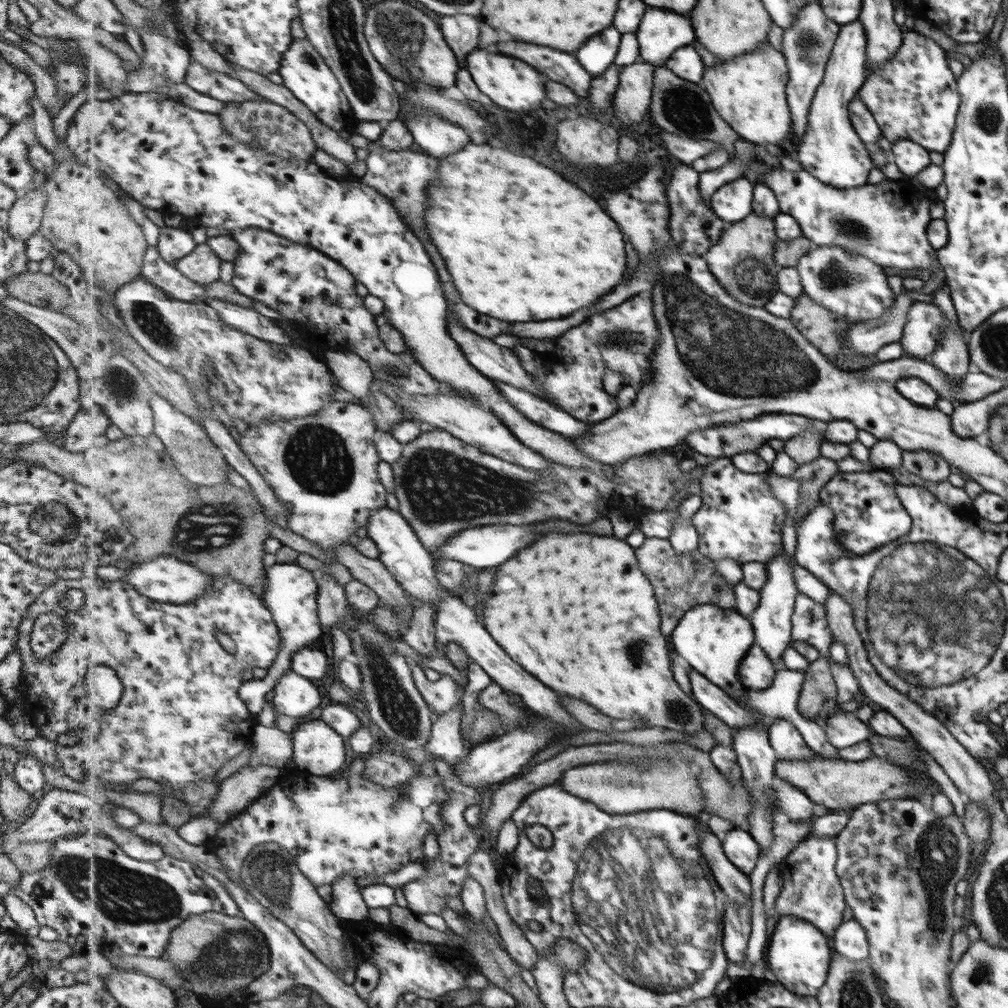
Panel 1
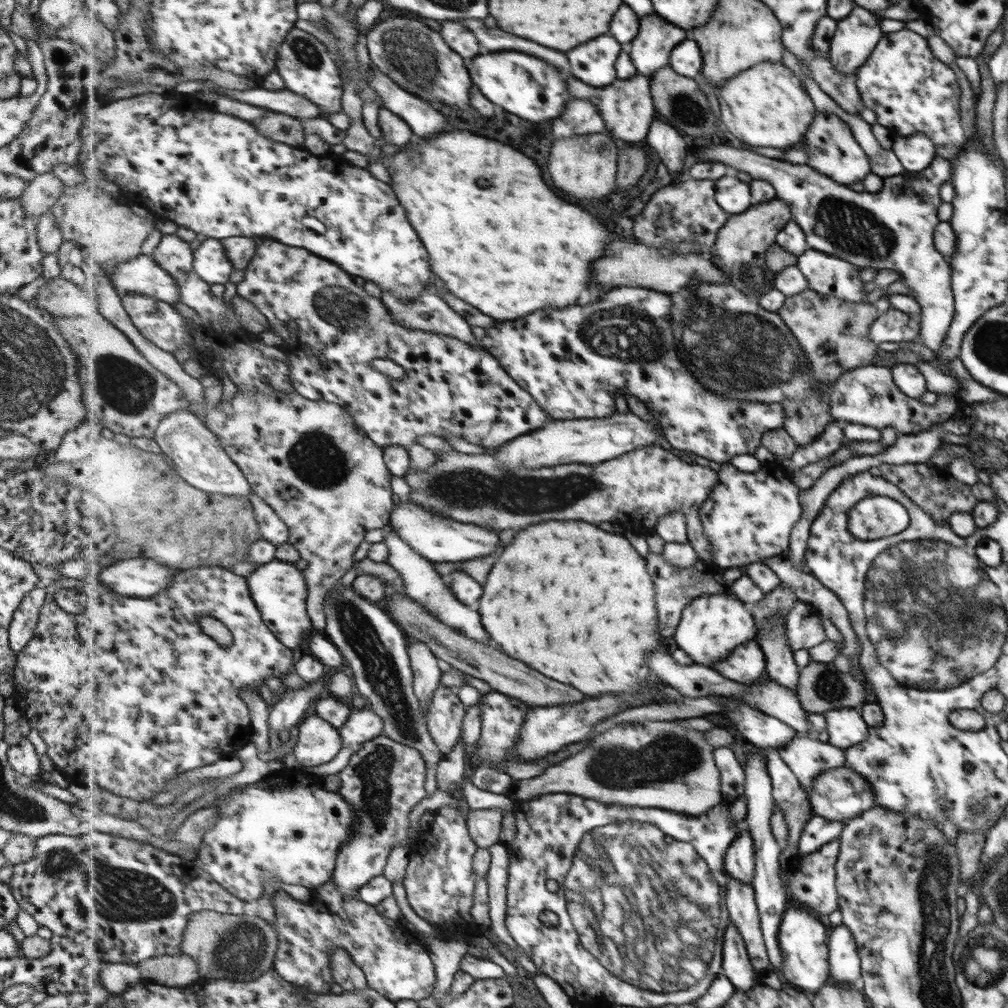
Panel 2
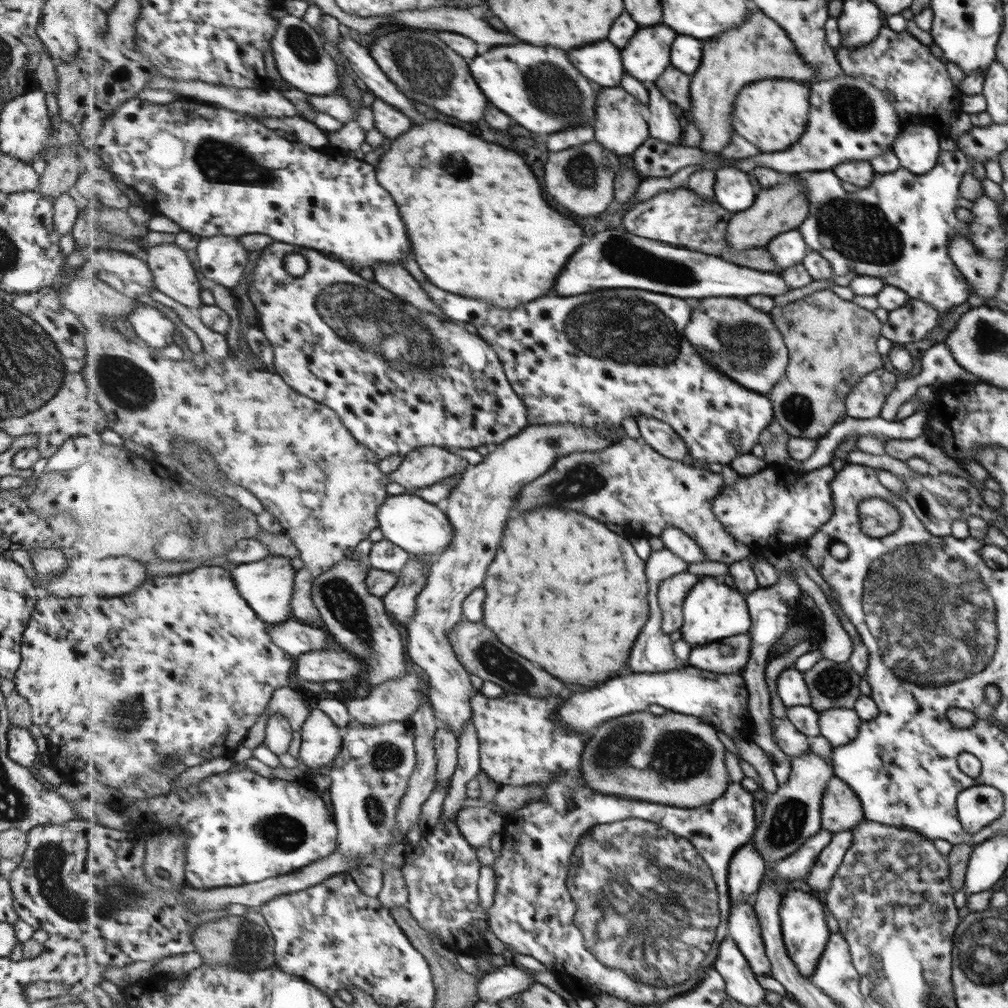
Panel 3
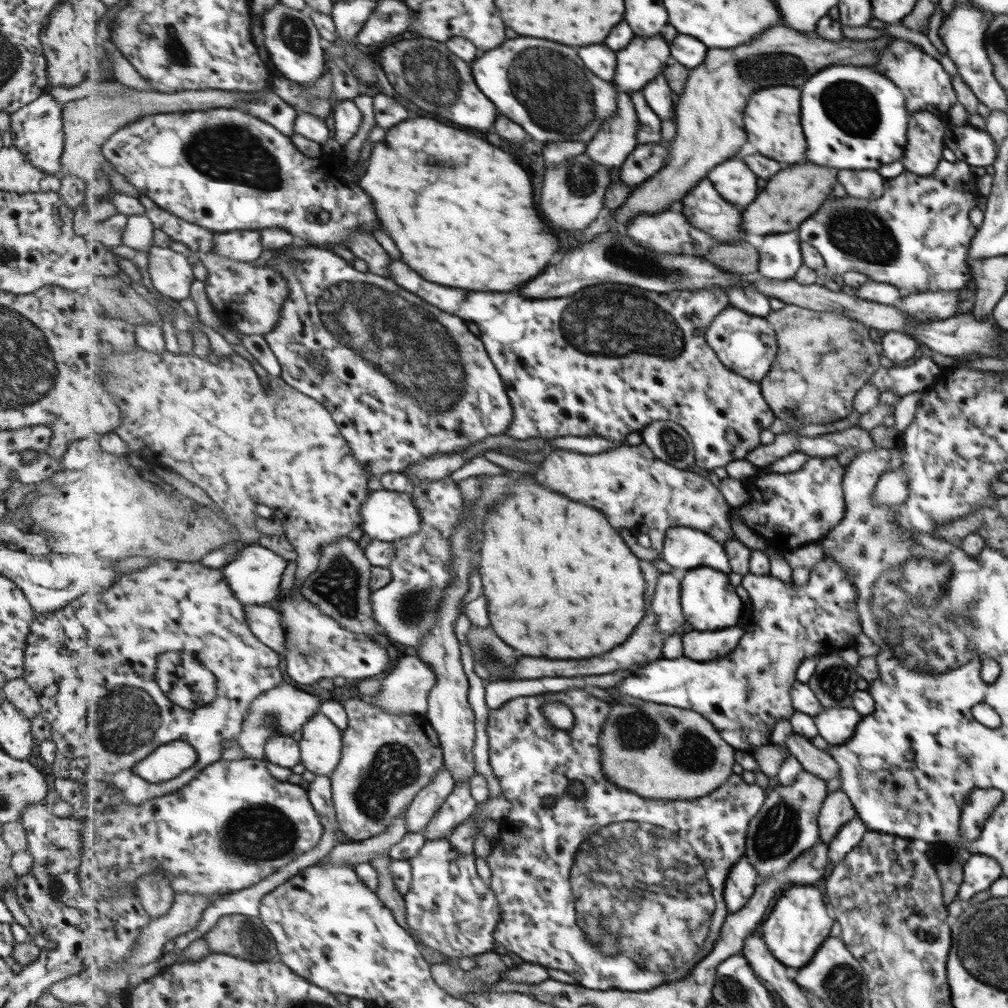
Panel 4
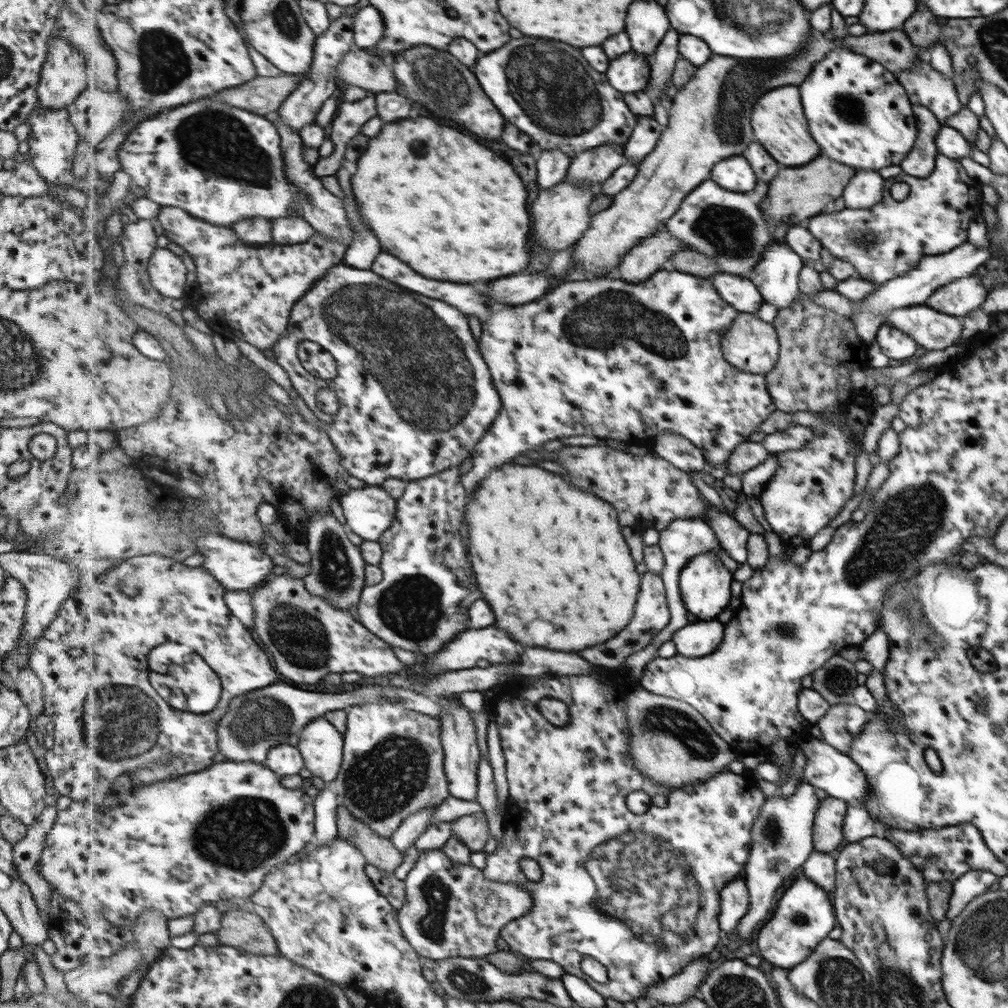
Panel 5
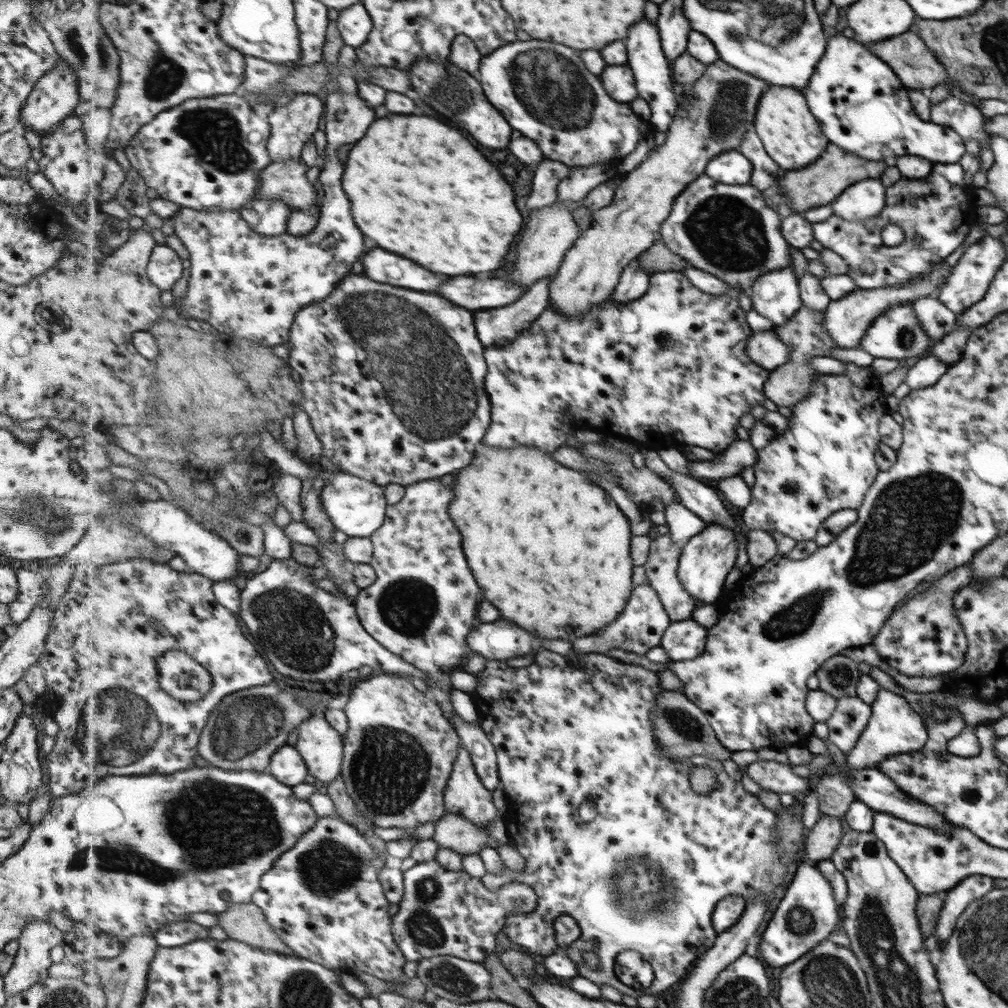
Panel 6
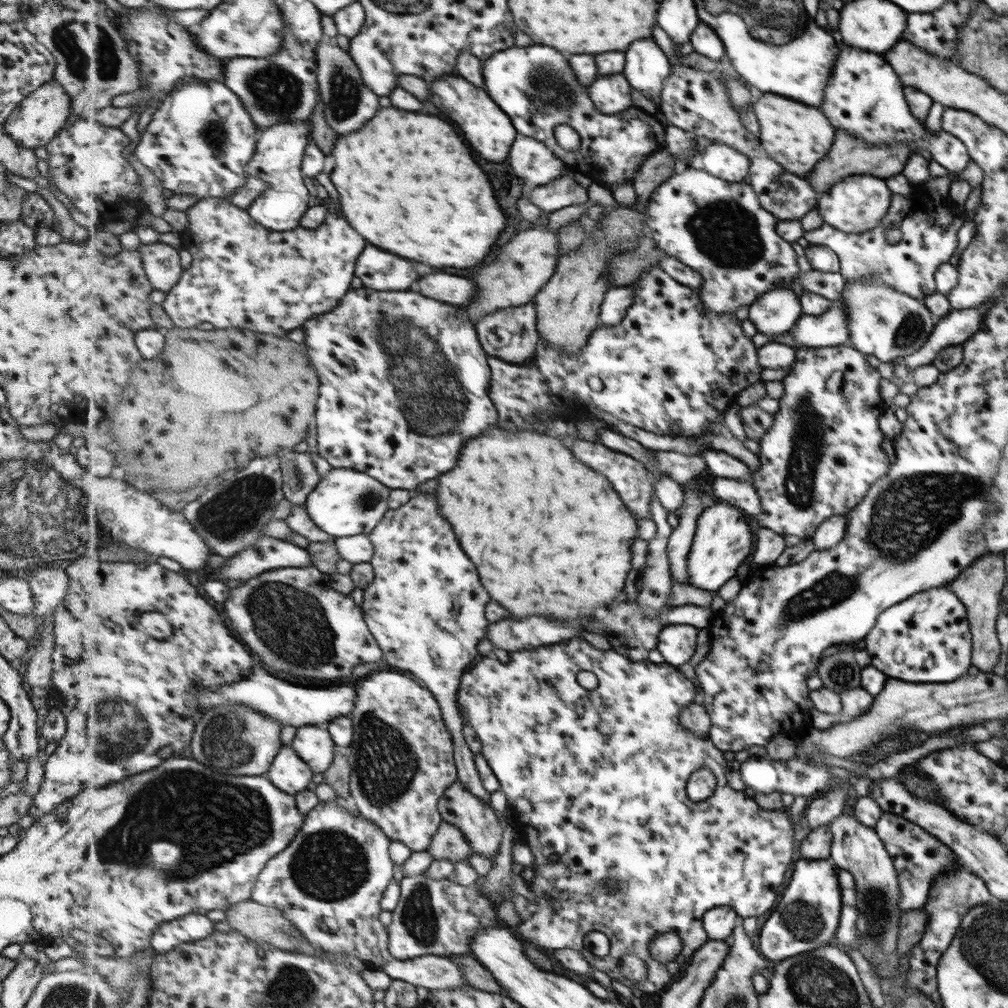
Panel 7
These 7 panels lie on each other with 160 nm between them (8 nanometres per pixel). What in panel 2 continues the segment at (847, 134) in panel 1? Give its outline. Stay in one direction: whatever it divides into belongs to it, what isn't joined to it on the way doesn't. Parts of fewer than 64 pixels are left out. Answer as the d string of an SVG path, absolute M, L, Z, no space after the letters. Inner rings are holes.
M854 5L847 17L837 21L828 61L835 72L853 78L881 38L877 18L867 9ZM815 112L814 120L803 138L806 146L806 165L814 168L819 175L825 175L839 185L858 183L869 174L869 162L863 149L857 145L849 127L833 113Z

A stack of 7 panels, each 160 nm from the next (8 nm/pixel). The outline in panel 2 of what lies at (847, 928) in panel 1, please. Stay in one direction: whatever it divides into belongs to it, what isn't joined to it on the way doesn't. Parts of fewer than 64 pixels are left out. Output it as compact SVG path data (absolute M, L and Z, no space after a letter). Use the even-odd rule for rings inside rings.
M843 925L832 927L827 944L830 947L829 981L833 980L840 985L849 985L861 991L863 981L860 973L860 960L854 936L850 934L850 930Z

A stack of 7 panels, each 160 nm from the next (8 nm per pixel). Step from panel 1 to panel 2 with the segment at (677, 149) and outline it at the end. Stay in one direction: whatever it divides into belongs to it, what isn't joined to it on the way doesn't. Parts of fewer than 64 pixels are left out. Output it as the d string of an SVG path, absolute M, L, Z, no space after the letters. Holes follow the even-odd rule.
M702 142L695 145L699 150L697 162L727 162L733 168L739 168L743 172L749 172L751 178L761 178L771 184L775 190L776 198L781 198L787 207L791 208L793 221L797 223L804 234L804 240L808 249L817 250L835 258L845 259L859 268L874 268L880 270L894 270L902 278L903 284L911 289L915 302L919 305L919 319L921 332L914 341L918 341L929 348L939 350L944 346L950 323L954 319L954 297L953 297L953 272L950 270L949 260L933 248L931 236L934 234L934 226L937 220L937 206L939 200L939 186L945 182L951 183L953 163L945 158L935 156L930 162L929 168L915 173L915 176L907 176L904 170L901 175L881 178L881 188L875 193L860 191L853 192L845 185L839 185L825 175L810 166L791 164L779 159L772 159L762 155L753 154L749 150L739 150L731 146L715 146L713 148L703 147Z

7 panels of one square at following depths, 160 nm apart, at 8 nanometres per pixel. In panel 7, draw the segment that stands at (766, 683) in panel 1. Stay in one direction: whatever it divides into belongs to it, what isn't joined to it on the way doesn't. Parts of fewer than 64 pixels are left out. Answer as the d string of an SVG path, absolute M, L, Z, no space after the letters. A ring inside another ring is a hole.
M691 624L667 625L660 634L657 649L665 658L665 663L675 667L687 664L697 650L699 628Z

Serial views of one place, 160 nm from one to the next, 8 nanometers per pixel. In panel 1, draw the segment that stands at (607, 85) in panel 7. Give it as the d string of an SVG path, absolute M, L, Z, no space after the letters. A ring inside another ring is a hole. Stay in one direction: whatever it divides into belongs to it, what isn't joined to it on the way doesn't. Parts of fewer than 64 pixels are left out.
M663 7L649 8L636 33L641 58L658 67L663 66L676 50L691 45L698 38L691 16Z

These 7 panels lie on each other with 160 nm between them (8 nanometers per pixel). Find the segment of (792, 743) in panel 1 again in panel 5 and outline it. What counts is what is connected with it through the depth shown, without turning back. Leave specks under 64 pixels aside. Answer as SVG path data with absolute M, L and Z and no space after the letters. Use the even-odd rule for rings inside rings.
M800 782L793 794L787 798L765 798L755 820L751 823L750 860L745 869L746 883L750 888L750 912L742 918L735 935L743 942L755 935L757 922L761 922L775 896L775 890L787 876L798 873L801 864L814 849L812 845L812 822L819 802L815 797L815 788L811 784Z

